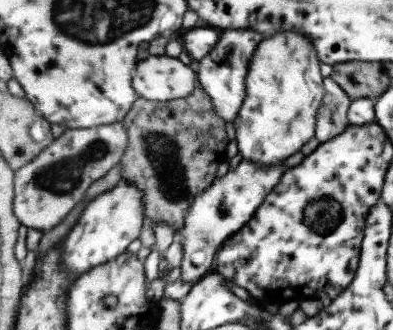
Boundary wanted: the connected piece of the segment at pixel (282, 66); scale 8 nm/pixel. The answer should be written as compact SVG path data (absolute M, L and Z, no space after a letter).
M284 31L267 36L259 43L252 58L247 77L247 98L234 121L236 142L242 159L261 166L283 166L284 161L296 155L316 135L316 114L326 95L324 77L320 71L319 51L310 36L304 32Z

